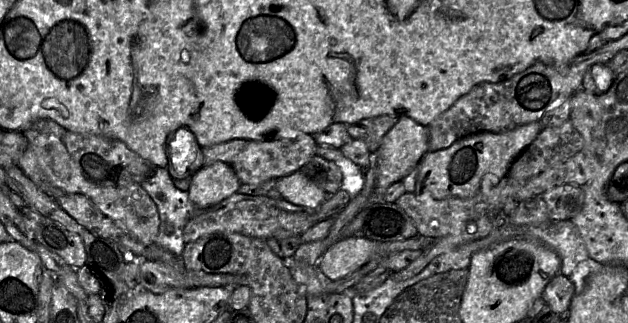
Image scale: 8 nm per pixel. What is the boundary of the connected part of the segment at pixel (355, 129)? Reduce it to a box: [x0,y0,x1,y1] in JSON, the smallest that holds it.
[347,115,398,153]

